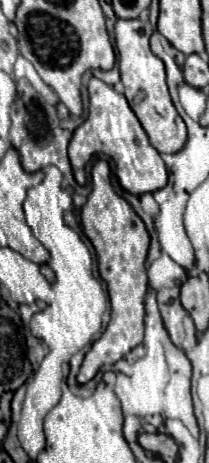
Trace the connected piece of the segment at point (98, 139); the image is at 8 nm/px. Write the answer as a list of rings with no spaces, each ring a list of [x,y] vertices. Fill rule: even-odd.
[[[90,78],[88,82],[88,92],[90,92],[90,108],[88,108],[88,118],[72,132],[70,144],[68,144],[68,154],[70,154],[70,164],[72,166],[74,178],[77,184],[83,186],[87,182],[85,165],[98,152],[108,154],[114,164],[116,164],[116,176],[128,192],[140,196],[144,192],[156,192],[164,188],[168,182],[168,170],[166,164],[162,162],[160,154],[152,148],[148,142],[148,136],[138,122],[136,114],[128,106],[124,94],[118,94],[112,86],[98,78]]]

